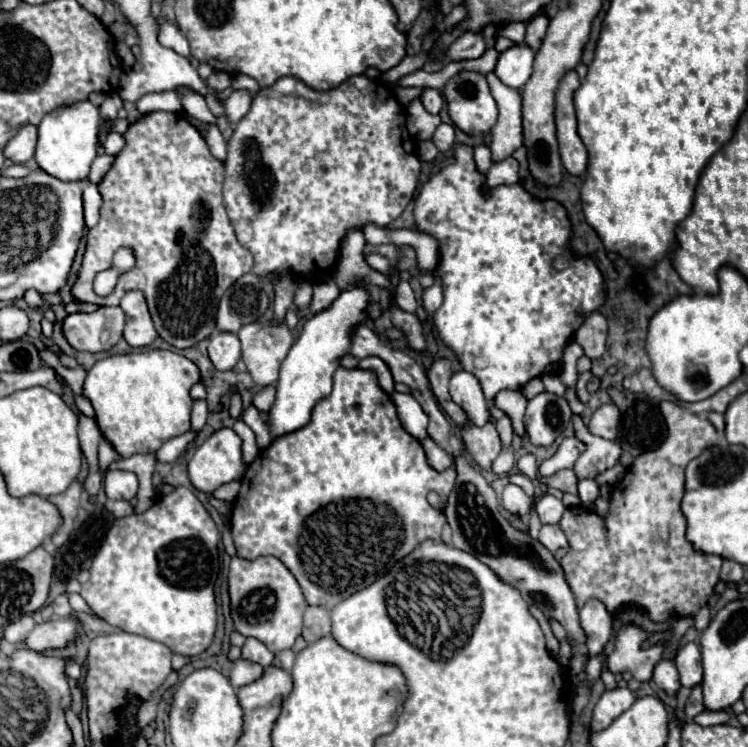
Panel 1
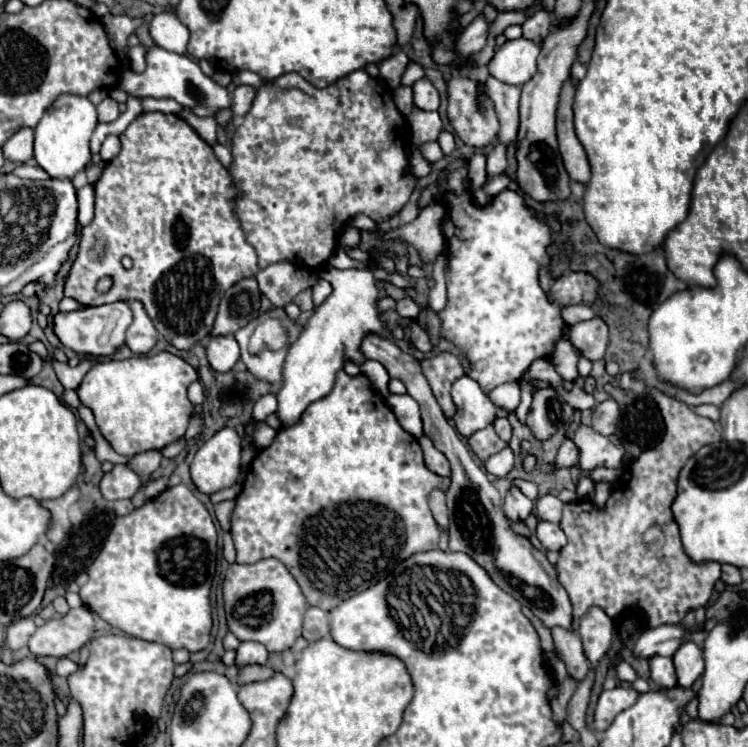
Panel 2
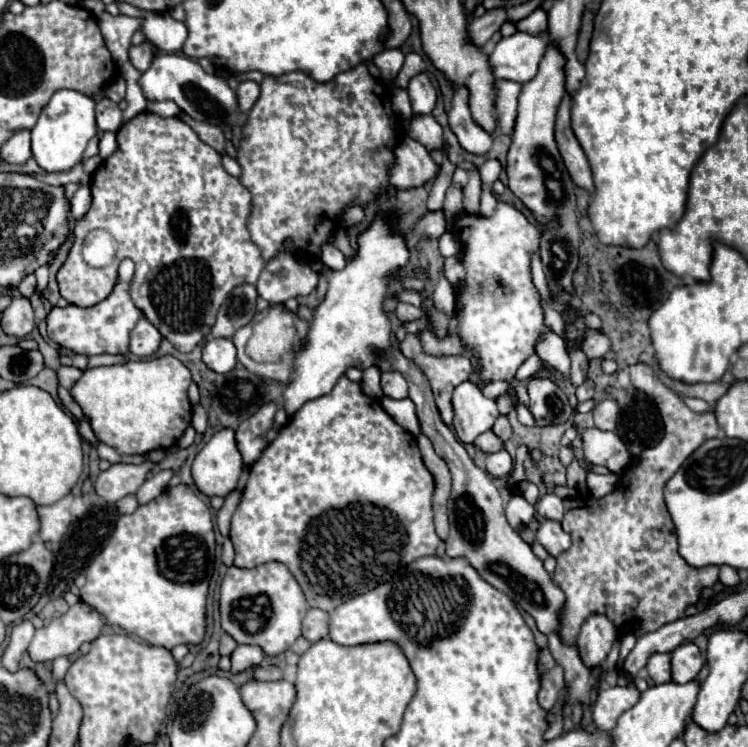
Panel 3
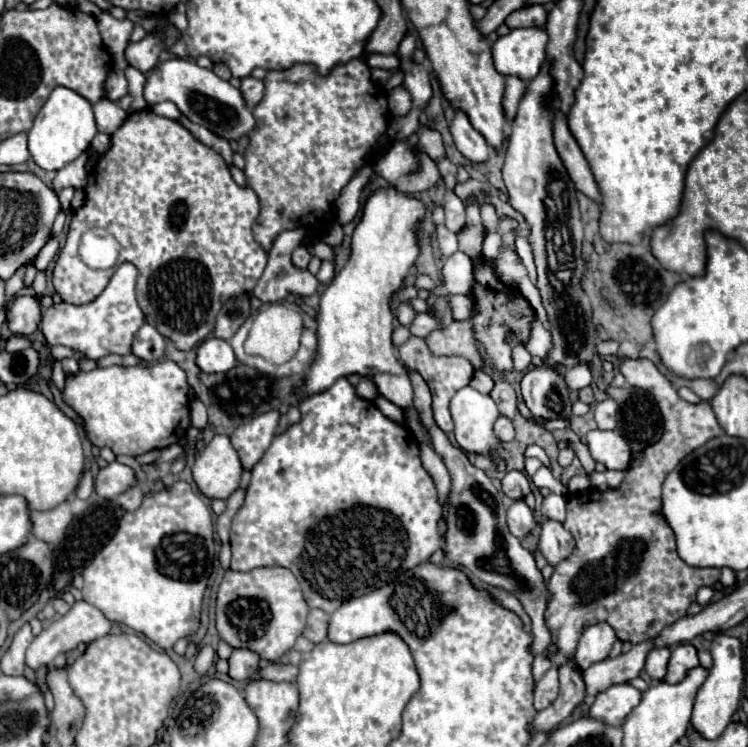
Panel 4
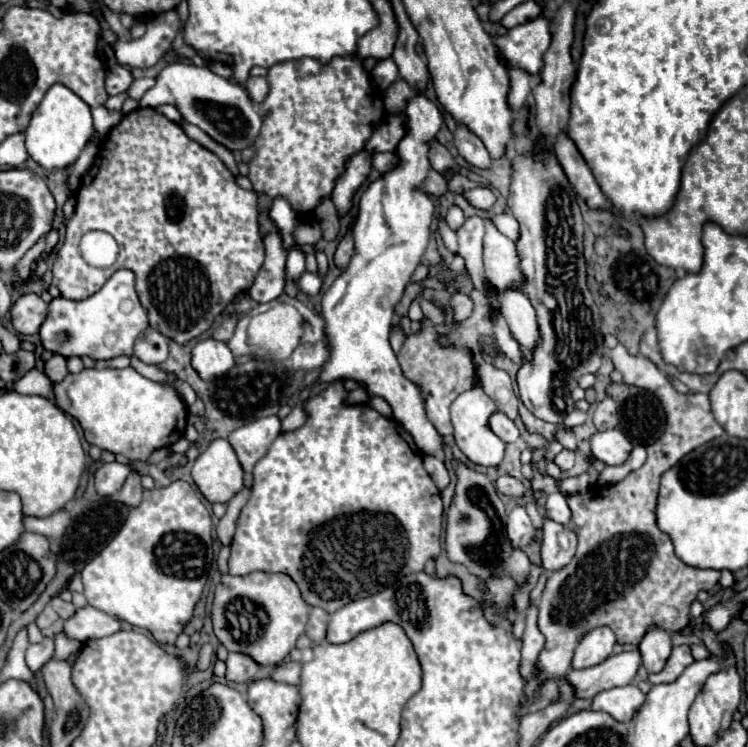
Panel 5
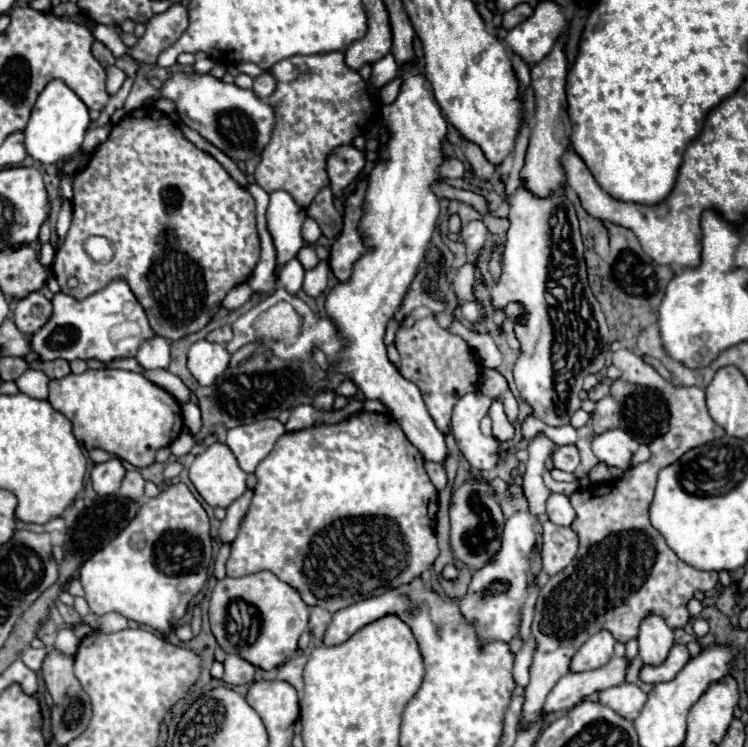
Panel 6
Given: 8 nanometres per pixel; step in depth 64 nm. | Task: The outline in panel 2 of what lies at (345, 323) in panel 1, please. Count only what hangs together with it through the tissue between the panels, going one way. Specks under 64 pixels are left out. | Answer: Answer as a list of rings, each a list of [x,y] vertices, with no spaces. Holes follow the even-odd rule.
[[[326,268],[320,276],[332,284],[334,292],[322,306],[314,310],[300,338],[288,348],[288,356],[282,368],[282,388],[278,390],[276,410],[282,428],[296,424],[304,414],[304,408],[308,408],[308,404],[324,398],[332,390],[336,372],[342,370],[346,360],[352,360],[356,364],[364,362],[364,356],[360,354],[360,342],[364,336],[384,334],[384,326],[376,310],[378,286],[372,272]]]

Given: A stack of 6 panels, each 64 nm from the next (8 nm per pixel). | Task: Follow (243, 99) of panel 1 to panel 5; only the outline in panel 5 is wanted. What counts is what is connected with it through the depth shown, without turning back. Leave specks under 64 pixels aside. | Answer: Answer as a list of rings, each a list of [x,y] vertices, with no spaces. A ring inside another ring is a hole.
[[[250,76],[248,82],[244,84],[244,88],[246,88],[248,96],[252,96],[252,102],[254,102],[256,106],[262,104],[262,100],[264,100],[266,94],[268,94],[268,82],[266,82],[266,78],[254,78],[254,76]]]

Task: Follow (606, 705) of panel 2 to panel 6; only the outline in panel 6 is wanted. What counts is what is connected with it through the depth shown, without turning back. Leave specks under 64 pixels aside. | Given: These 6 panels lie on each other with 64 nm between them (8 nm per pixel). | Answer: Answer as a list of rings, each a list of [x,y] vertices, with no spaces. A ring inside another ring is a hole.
[[[624,682],[620,686],[600,692],[598,702],[612,708],[616,714],[624,716],[626,720],[634,720],[640,714],[642,706],[646,704],[646,694],[636,684]]]

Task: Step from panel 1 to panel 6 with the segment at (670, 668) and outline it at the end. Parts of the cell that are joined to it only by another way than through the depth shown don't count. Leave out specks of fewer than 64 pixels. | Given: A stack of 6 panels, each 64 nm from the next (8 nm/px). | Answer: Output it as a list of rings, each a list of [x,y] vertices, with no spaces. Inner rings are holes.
[[[648,616],[640,626],[638,646],[642,662],[646,666],[658,666],[674,646],[674,632],[660,616]]]

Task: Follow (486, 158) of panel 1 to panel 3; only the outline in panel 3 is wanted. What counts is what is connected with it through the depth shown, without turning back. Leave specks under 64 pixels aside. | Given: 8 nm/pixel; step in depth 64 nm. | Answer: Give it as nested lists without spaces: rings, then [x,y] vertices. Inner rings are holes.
[[[478,168],[468,170],[468,184],[464,186],[464,210],[468,214],[478,214],[480,208],[480,174]]]

